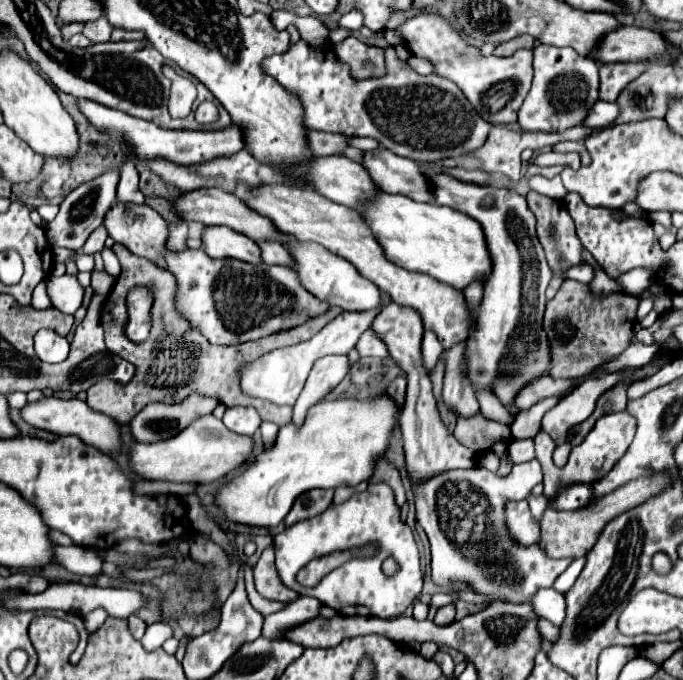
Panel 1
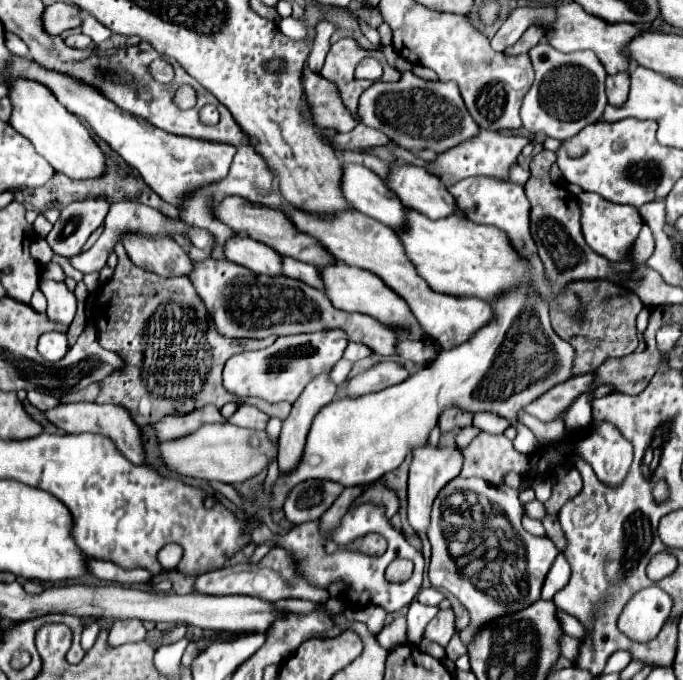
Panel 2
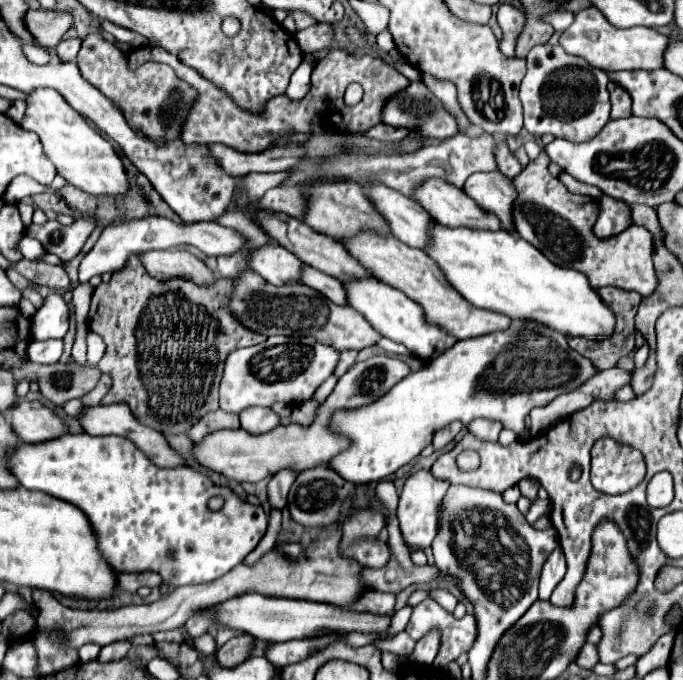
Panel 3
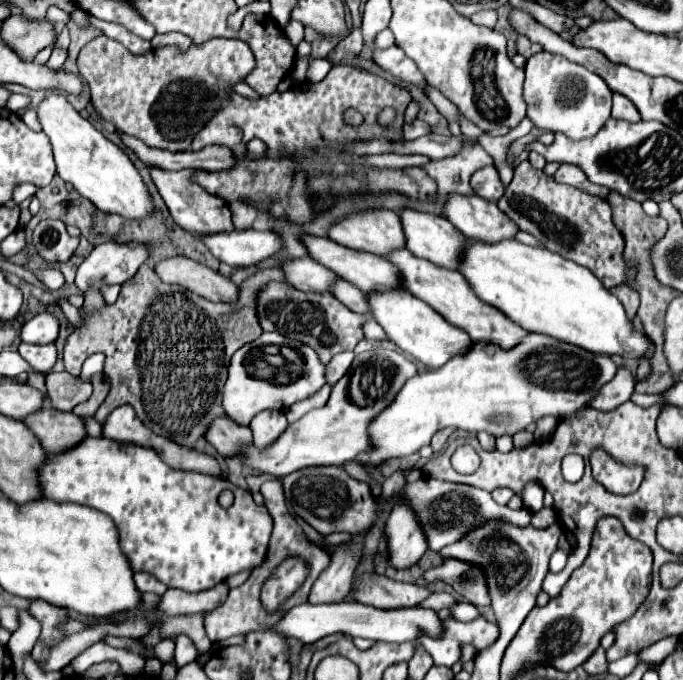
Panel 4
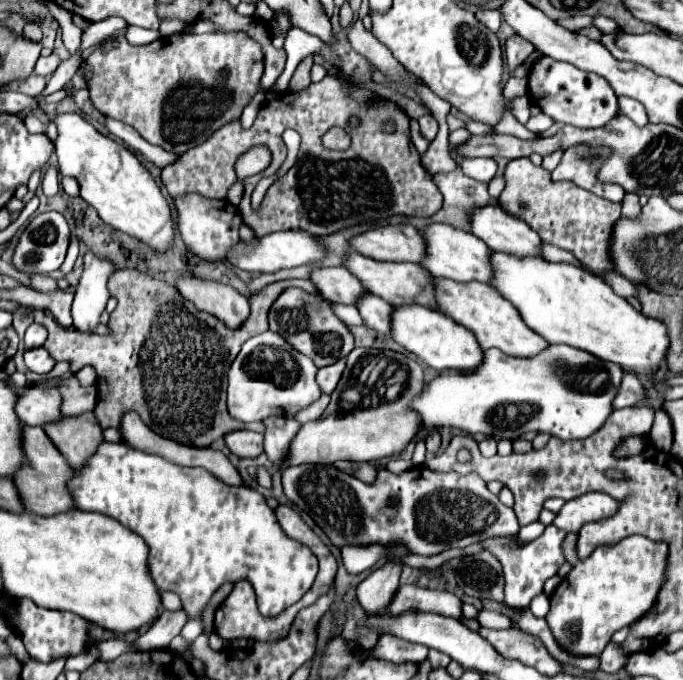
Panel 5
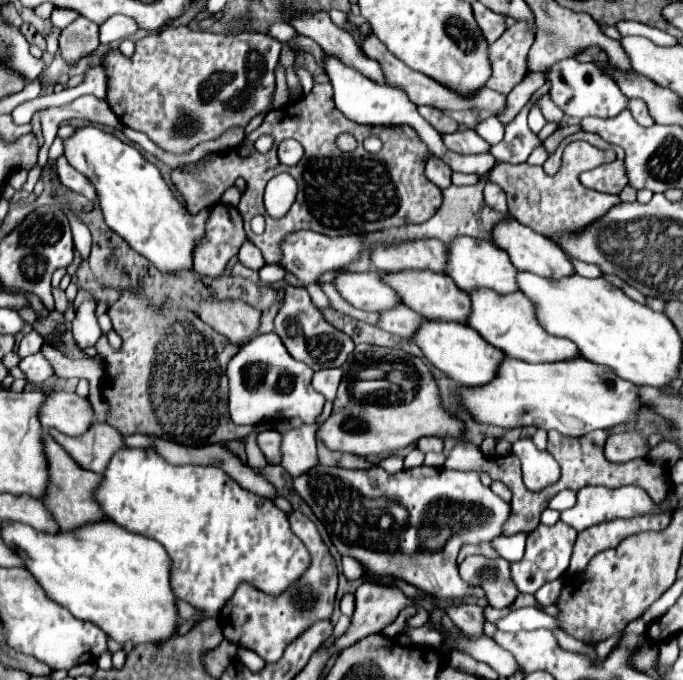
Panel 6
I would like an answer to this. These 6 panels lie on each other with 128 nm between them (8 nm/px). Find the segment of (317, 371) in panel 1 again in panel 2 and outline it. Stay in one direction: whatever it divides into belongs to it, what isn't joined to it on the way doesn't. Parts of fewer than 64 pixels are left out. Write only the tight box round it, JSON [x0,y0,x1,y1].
[278,372,338,474]

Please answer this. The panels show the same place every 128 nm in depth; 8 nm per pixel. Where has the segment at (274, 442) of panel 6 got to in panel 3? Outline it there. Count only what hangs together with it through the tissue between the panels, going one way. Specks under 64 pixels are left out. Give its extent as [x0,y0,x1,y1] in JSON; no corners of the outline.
[186,410,240,442]

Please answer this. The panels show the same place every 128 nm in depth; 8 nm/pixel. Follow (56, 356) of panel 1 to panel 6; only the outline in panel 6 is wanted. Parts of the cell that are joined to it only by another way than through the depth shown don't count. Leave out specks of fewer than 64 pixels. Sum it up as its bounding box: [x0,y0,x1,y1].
[20,352,54,384]

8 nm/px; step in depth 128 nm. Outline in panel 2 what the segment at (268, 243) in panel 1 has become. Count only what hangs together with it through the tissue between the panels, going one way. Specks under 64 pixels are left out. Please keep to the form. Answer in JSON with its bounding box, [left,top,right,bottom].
[282,256,322,290]

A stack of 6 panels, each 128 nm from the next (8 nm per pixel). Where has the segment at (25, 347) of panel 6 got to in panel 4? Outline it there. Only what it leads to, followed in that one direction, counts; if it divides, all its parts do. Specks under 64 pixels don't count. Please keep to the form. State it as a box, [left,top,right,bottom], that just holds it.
[20,310,60,344]

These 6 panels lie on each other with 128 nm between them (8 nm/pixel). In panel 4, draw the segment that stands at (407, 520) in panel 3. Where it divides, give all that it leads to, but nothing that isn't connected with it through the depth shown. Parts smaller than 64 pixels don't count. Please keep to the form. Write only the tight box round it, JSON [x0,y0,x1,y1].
[386,502,428,568]

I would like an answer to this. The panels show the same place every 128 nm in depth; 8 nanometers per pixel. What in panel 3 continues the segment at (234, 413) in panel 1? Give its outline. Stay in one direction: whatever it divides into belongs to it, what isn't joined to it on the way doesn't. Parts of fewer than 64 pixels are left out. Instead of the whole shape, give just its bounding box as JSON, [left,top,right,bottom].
[240,408,278,434]

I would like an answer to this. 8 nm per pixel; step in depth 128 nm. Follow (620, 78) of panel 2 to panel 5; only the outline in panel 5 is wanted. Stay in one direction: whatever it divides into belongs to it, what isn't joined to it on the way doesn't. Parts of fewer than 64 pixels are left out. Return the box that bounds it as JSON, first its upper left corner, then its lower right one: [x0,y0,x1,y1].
[618,96,648,126]

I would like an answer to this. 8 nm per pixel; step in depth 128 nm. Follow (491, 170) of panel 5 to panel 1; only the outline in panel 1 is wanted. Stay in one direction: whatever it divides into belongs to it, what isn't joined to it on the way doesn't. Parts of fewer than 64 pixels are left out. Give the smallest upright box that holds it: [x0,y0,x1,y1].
[214,172,554,528]

